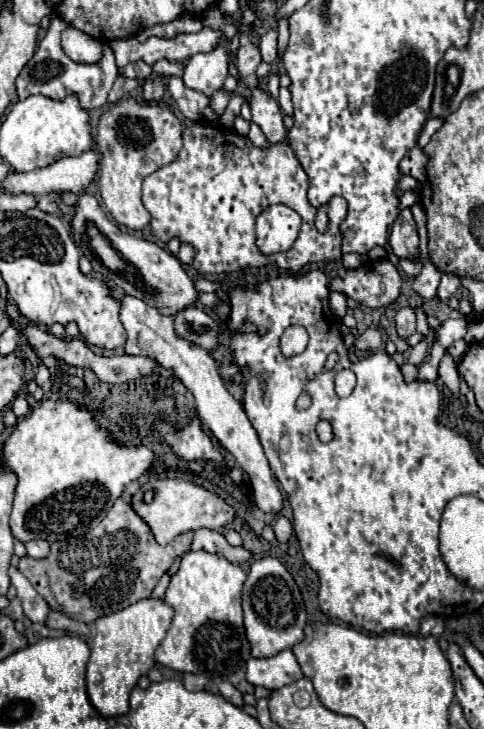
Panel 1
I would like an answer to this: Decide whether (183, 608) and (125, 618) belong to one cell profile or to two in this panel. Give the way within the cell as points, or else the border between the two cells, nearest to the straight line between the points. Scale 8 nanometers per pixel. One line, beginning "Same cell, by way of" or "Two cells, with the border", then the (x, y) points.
Two cells, with the border (158, 664), (154, 659), (154, 653), (158, 645), (164, 640), (174, 618), (174, 609), (164, 601), (164, 598)

